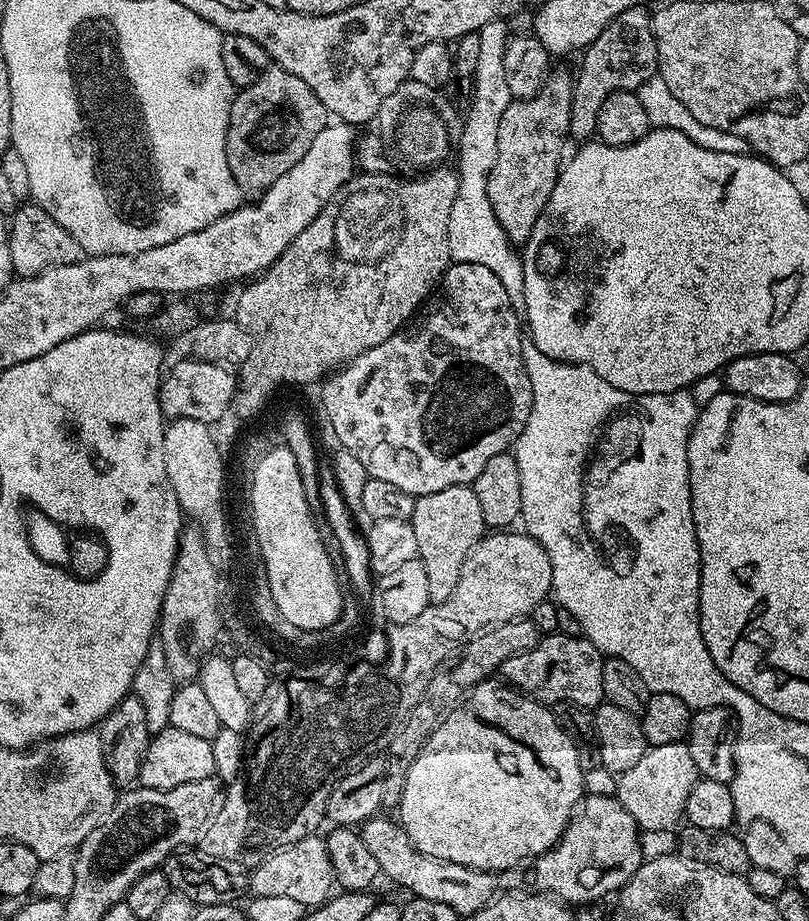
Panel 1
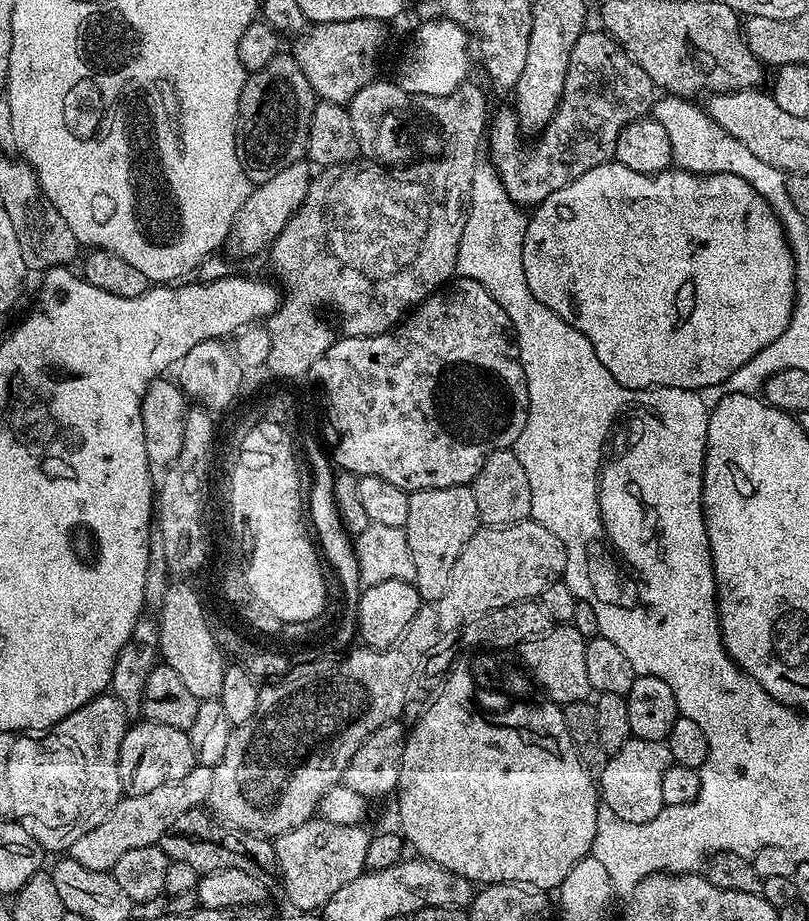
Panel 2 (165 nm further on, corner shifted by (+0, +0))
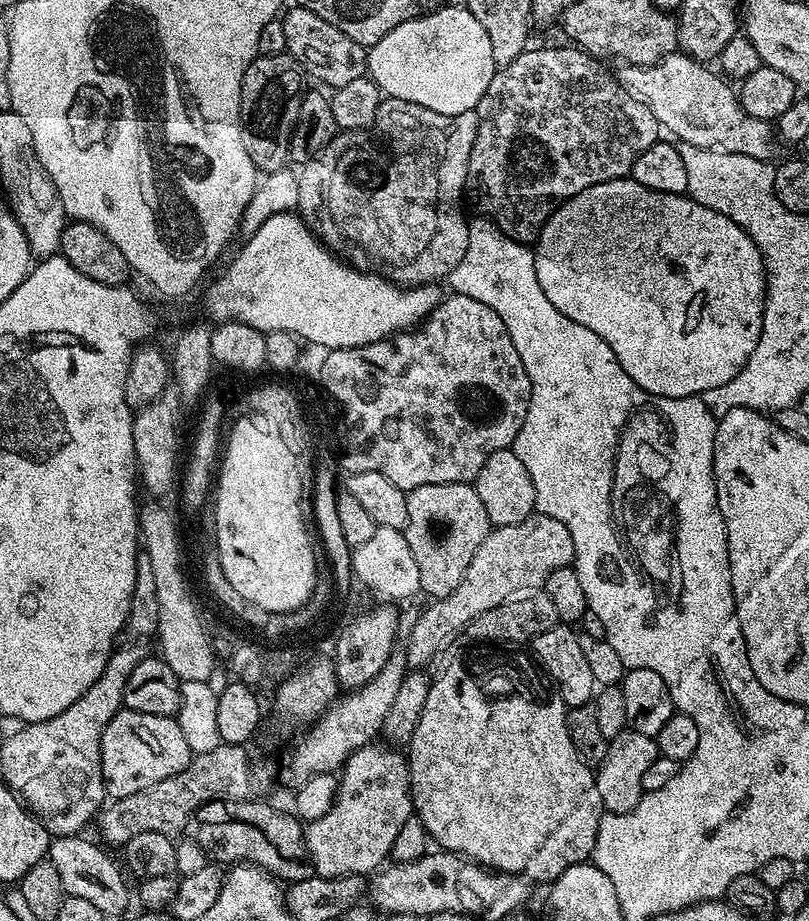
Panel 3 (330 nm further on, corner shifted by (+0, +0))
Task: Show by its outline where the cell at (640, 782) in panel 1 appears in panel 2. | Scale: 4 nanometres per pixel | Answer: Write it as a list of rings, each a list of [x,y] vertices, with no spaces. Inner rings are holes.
[[[631,739],[622,750],[611,753],[606,762],[606,770],[598,777],[598,796],[603,804],[610,806],[622,822],[650,822],[664,808],[662,802],[662,782],[666,770],[674,763],[667,743],[662,740]]]

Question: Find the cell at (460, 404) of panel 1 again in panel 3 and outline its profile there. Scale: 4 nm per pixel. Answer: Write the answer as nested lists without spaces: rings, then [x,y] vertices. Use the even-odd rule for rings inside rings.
[[[461,292],[445,295],[438,307],[428,315],[427,320],[415,330],[398,332],[389,339],[379,340],[373,344],[363,344],[357,348],[333,348],[327,353],[327,357],[330,362],[324,364],[323,381],[328,388],[332,388],[335,396],[340,396],[341,402],[346,406],[350,426],[350,447],[342,453],[343,471],[362,474],[366,470],[374,470],[385,478],[390,478],[394,486],[398,486],[406,493],[413,492],[418,486],[467,484],[475,481],[478,470],[482,470],[482,462],[486,462],[486,458],[490,458],[490,454],[498,450],[511,448],[518,430],[522,430],[522,422],[526,422],[532,387],[530,378],[522,366],[522,358],[518,350],[514,350],[514,342],[510,342],[510,334],[502,318],[498,318],[498,314],[490,310],[490,306]]]

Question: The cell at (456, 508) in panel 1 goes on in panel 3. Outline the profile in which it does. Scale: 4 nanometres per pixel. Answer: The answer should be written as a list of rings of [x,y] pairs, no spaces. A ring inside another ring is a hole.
[[[471,483],[418,486],[413,492],[408,493],[406,511],[410,513],[410,518],[406,522],[403,533],[406,542],[410,542],[414,563],[418,565],[420,592],[428,595],[432,600],[441,600],[454,594],[458,582],[462,582],[466,574],[466,566],[470,566],[470,558],[474,558],[478,546],[486,542],[488,533],[494,527],[490,518],[486,518],[486,509],[482,506],[475,487]]]

